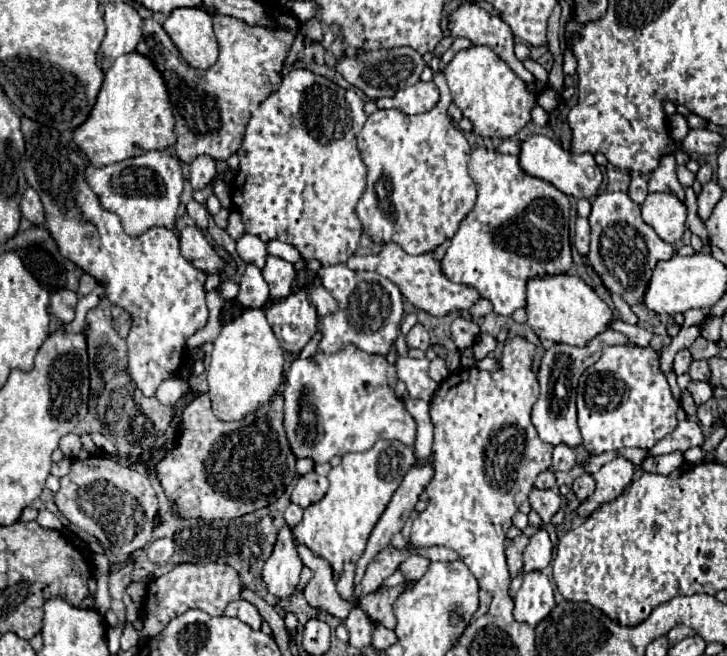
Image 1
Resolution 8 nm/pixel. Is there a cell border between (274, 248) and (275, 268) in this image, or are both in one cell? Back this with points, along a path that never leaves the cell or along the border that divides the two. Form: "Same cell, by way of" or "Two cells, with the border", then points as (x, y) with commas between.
Two cells, with the border (270, 255), (276, 256), (277, 258), (282, 258), (287, 262), (294, 263)

